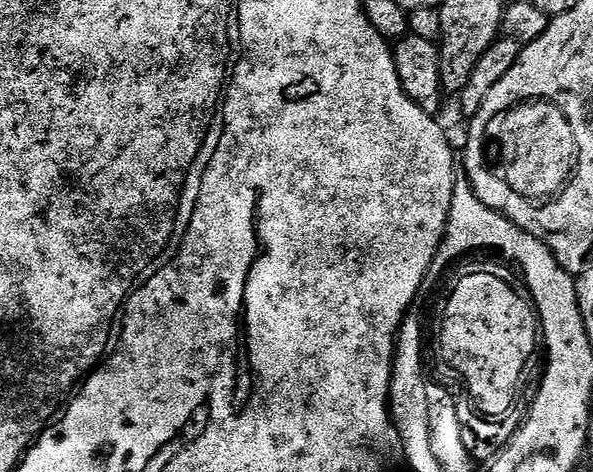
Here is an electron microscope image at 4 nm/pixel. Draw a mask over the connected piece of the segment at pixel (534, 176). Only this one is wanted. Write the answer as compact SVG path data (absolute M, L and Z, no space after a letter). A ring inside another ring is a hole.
M518 95L510 105L500 111L494 111L488 117L482 133L482 163L500 183L504 183L512 193L516 193L522 201L526 201L536 211L544 211L546 207L558 205L566 195L566 169L574 161L574 139L570 125L570 117L564 113L566 107L556 99L558 95Z

